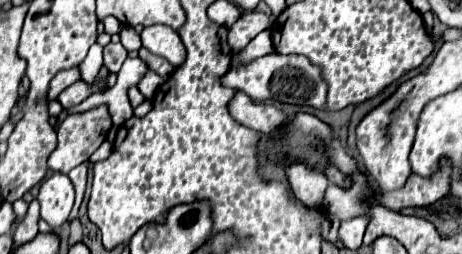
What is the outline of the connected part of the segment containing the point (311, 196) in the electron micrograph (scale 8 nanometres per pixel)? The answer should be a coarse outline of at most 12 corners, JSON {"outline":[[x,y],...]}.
{"outline":[[305,164],[287,170],[295,196],[309,208],[321,206],[327,178]]}

